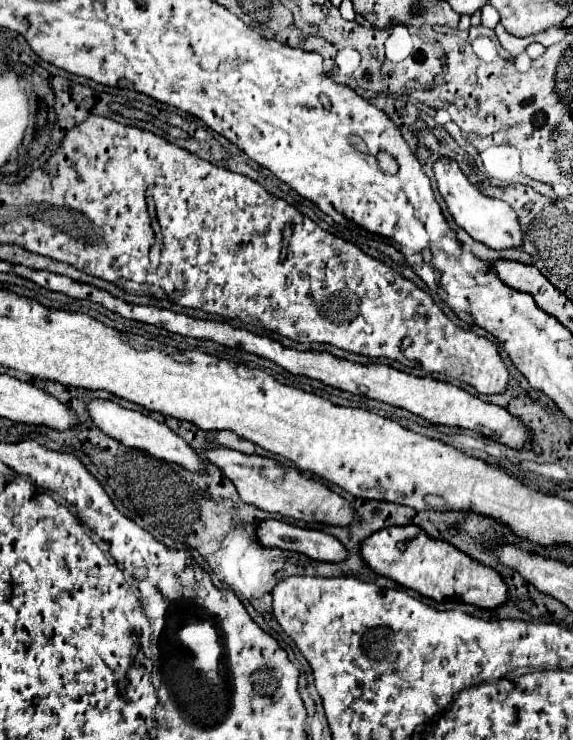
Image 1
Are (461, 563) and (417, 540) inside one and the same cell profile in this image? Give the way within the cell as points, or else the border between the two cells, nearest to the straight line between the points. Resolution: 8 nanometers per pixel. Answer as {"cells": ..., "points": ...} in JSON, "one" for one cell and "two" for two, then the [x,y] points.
{"cells":"one","points":[[418,567]]}

